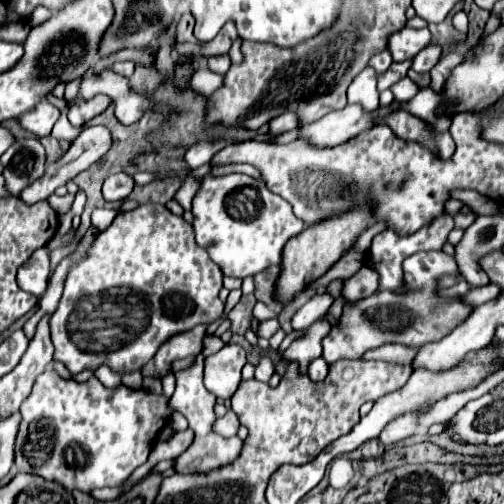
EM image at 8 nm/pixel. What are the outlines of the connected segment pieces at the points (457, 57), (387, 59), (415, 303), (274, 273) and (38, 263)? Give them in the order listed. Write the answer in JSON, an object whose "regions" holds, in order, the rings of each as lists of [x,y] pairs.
{"regions":[[[[448,52],[448,54],[444,54],[444,56],[438,60],[438,64],[430,70],[432,88],[438,90],[438,92],[442,92],[446,80],[448,80],[450,74],[452,74],[452,70],[454,70],[456,66],[460,66],[462,62],[464,62],[464,54],[460,54],[460,52]]],[[[384,48],[384,50],[376,52],[376,54],[368,60],[368,66],[372,66],[372,68],[376,70],[376,74],[384,74],[384,72],[390,68],[392,62],[394,62],[394,60],[392,60],[388,48]]],[[[420,252],[404,260],[404,278],[410,286],[408,294],[372,294],[366,300],[358,300],[354,306],[346,306],[340,318],[340,326],[322,340],[324,354],[322,358],[328,364],[338,360],[356,360],[366,350],[396,342],[412,348],[420,348],[428,342],[440,340],[452,332],[470,312],[470,306],[464,306],[458,300],[442,300],[436,296],[436,280],[442,274],[458,274],[456,260],[444,252]]],[[[270,266],[268,270],[254,276],[254,282],[256,282],[254,296],[266,306],[276,302],[276,284],[278,284],[280,272],[282,272],[282,266]]],[[[40,248],[36,250],[36,254],[32,254],[32,258],[26,264],[18,268],[16,278],[22,290],[40,298],[48,288],[48,276],[50,276],[50,256],[46,248]]]]}

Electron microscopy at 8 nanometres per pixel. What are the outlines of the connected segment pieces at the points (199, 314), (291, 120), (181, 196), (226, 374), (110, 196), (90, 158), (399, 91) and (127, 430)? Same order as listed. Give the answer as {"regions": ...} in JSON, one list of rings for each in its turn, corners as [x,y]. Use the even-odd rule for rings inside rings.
{"regions":[[[[142,204],[138,206],[136,210],[132,212],[120,212],[114,222],[96,236],[96,240],[92,242],[92,246],[86,250],[86,256],[72,264],[72,268],[68,270],[68,276],[66,276],[66,282],[64,282],[64,294],[60,298],[60,304],[58,304],[58,310],[52,314],[50,318],[50,332],[52,332],[52,344],[56,348],[54,352],[54,360],[66,364],[66,368],[74,374],[86,370],[86,368],[92,368],[96,370],[98,366],[108,366],[110,370],[114,370],[116,374],[132,374],[132,372],[138,372],[142,370],[154,356],[156,356],[156,350],[166,342],[170,340],[172,336],[176,334],[182,334],[182,332],[188,332],[192,330],[194,326],[198,324],[212,324],[216,322],[218,318],[222,318],[224,314],[224,302],[218,298],[218,292],[222,290],[222,270],[220,266],[216,266],[216,262],[210,260],[208,256],[208,250],[198,246],[196,240],[194,240],[194,234],[192,234],[192,228],[184,222],[182,216],[176,216],[172,214],[166,206],[162,204]]],[[[284,112],[278,118],[270,120],[270,132],[274,136],[278,136],[282,132],[288,132],[288,130],[294,130],[294,128],[298,128],[298,116],[294,112]]],[[[186,178],[184,180],[184,184],[180,186],[180,190],[178,190],[178,194],[176,194],[176,200],[182,204],[182,208],[185,211],[190,211],[192,209],[192,200],[194,198],[194,194],[196,194],[196,190],[198,190],[198,182],[196,180],[192,180],[192,178]]],[[[226,344],[220,352],[204,361],[205,386],[220,400],[230,398],[240,380],[240,370],[246,364],[246,352],[238,344]]],[[[114,174],[106,178],[102,194],[104,194],[104,200],[118,202],[118,200],[126,200],[132,188],[134,188],[134,180],[128,174]]],[[[90,126],[86,128],[68,148],[64,158],[56,164],[48,166],[48,174],[40,178],[40,182],[34,182],[26,190],[22,190],[20,198],[24,204],[32,206],[40,200],[46,200],[54,194],[56,188],[66,186],[68,180],[72,180],[76,174],[98,162],[112,146],[112,134],[106,126]]],[[[402,78],[396,86],[392,86],[392,92],[394,92],[396,100],[400,100],[400,102],[406,102],[406,100],[414,98],[418,94],[418,90],[420,88],[410,78]]],[[[48,368],[36,380],[32,394],[20,412],[22,422],[16,436],[14,460],[18,472],[58,482],[64,488],[70,488],[76,480],[78,490],[92,492],[94,488],[120,488],[130,478],[130,474],[146,462],[158,432],[166,426],[172,414],[172,408],[168,406],[168,398],[150,394],[146,390],[132,390],[126,386],[110,390],[102,386],[102,382],[94,376],[88,382],[64,380],[56,374],[56,370]]]]}

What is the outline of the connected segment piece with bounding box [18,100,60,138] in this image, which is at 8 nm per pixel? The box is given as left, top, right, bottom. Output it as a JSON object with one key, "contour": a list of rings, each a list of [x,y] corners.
{"contour":[[[44,100],[40,102],[40,106],[36,106],[36,110],[32,110],[32,114],[24,114],[24,118],[18,118],[18,124],[22,126],[22,130],[42,138],[42,136],[50,136],[58,116],[60,116],[58,108],[48,100]]]}

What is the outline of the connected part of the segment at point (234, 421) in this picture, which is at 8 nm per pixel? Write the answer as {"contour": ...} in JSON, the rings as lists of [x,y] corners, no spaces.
{"contour":[[[228,410],[228,414],[224,418],[218,418],[216,420],[216,430],[224,436],[224,438],[230,438],[230,436],[236,436],[238,434],[238,428],[240,428],[240,420],[236,418],[236,414],[232,410]]]}

